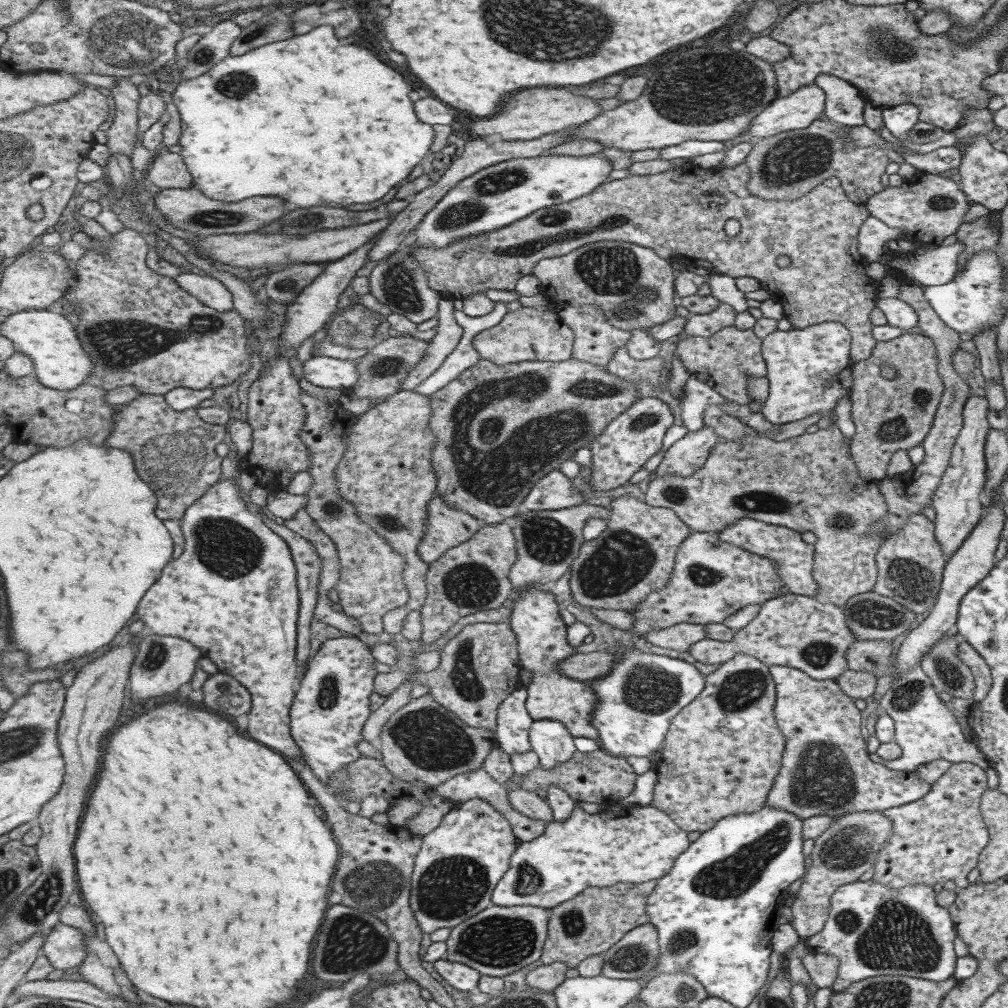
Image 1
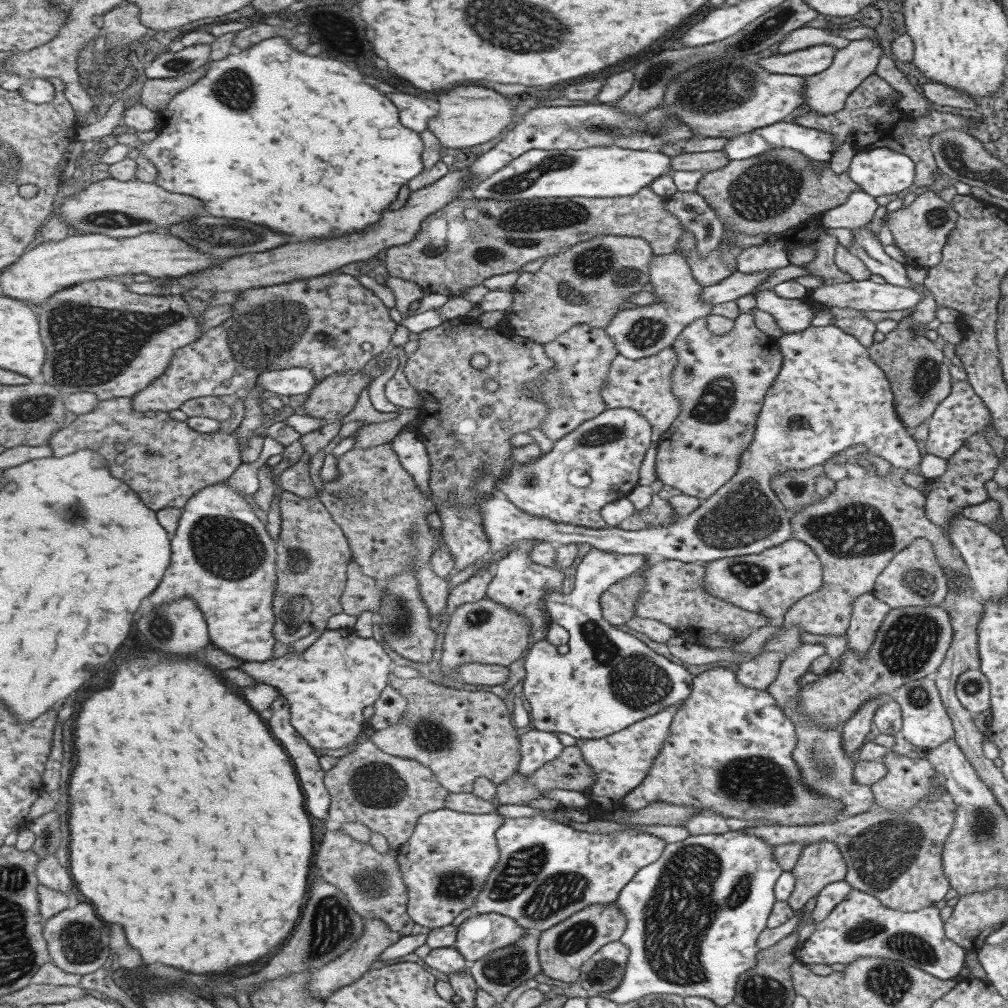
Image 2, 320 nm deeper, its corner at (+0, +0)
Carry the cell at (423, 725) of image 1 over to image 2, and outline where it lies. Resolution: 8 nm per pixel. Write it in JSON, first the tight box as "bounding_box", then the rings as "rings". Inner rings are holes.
{"bounding_box":[368,671,523,794],"rings":[[[392,671],[389,672],[389,686],[404,695],[408,700],[408,707],[397,724],[384,730],[375,730],[370,736],[368,742],[377,744],[381,751],[424,763],[451,794],[474,793],[476,781],[481,777],[487,777],[499,785],[518,772],[523,760],[522,736],[517,734],[519,730],[512,720],[509,706],[499,696],[487,691],[464,691],[445,687],[424,677],[397,678]]]}

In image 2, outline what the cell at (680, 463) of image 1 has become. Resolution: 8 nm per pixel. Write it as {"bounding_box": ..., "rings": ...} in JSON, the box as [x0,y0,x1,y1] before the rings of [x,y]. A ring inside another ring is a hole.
{"bounding_box":[654,312,782,501],"rings":[[[751,312],[738,315],[733,320],[733,328],[723,336],[708,333],[705,318],[697,319],[685,326],[671,347],[677,357],[671,374],[673,394],[679,399],[680,411],[656,441],[659,451],[658,460],[654,461],[655,478],[703,501],[735,474],[739,455],[751,442],[765,392],[781,368],[782,354],[775,337],[765,336],[755,328]]]}

